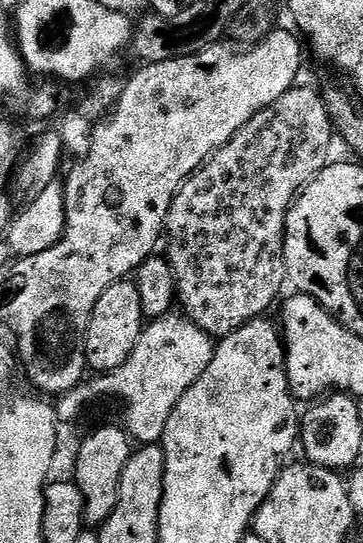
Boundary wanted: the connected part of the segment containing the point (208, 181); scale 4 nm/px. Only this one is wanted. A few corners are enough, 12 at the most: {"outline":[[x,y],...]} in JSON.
{"outline":[[316,90],[245,123],[174,198],[176,295],[211,337],[287,286],[286,218],[329,166]]}

